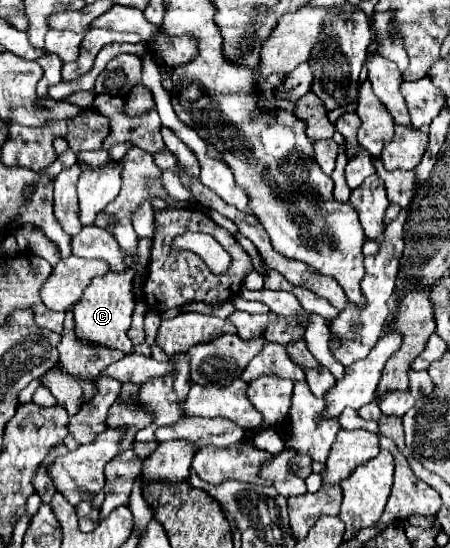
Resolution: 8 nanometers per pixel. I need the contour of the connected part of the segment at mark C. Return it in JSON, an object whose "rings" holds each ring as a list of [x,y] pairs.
{"rings":[[[124,270],[120,274],[108,272],[104,276],[98,276],[92,280],[92,284],[84,290],[82,298],[74,306],[74,334],[78,340],[84,340],[92,346],[106,346],[114,350],[122,350],[124,354],[132,354],[134,346],[130,344],[130,338],[126,336],[130,328],[130,316],[134,310],[134,296],[132,296],[132,270]]]}

